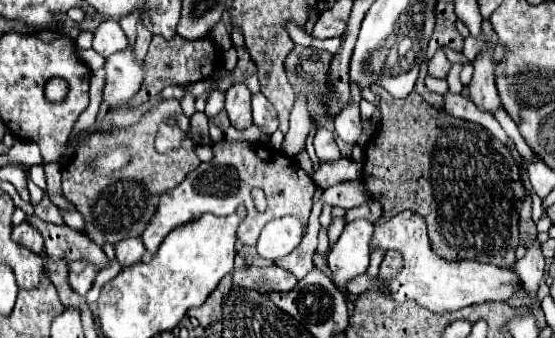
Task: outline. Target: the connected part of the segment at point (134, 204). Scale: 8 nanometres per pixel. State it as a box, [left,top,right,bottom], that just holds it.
[62,98,200,246]

